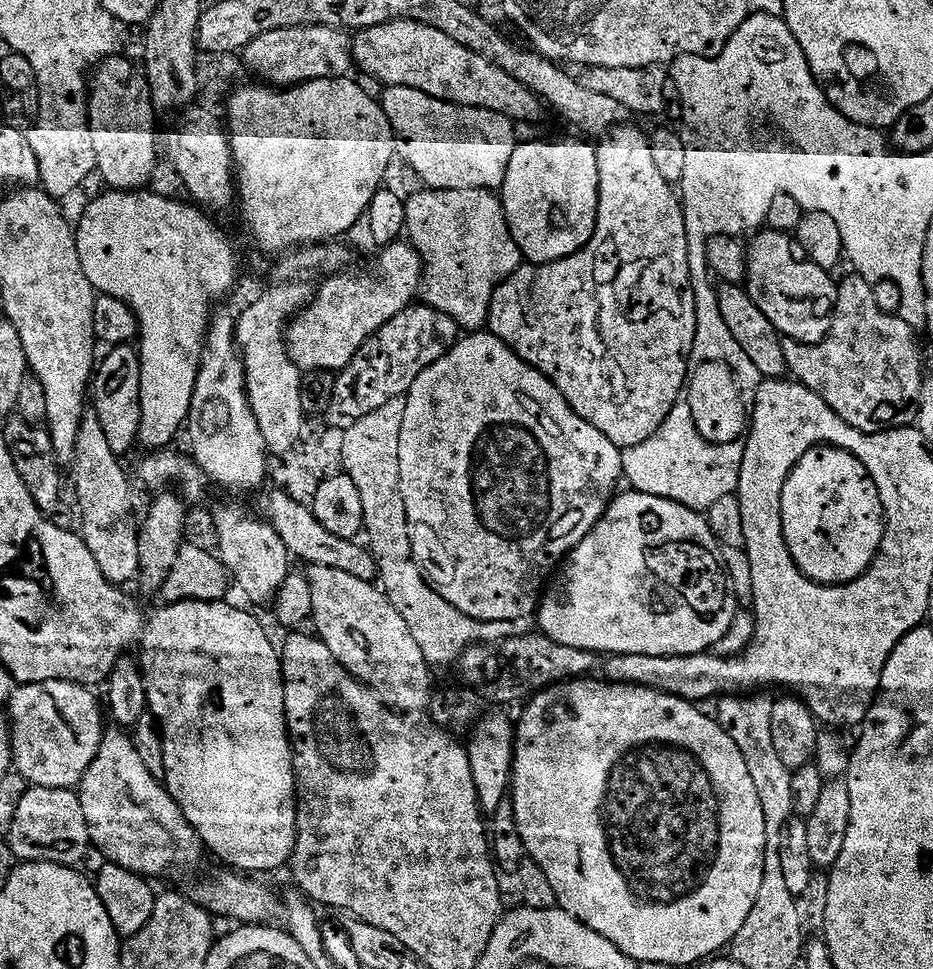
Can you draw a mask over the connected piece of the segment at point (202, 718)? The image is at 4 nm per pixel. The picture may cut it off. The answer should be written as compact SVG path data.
M188 600L188 616L184 616L184 700L160 700L160 712L154 717L164 735L164 768L168 771L166 787L178 802L182 814L200 835L200 842L209 853L221 860L221 865L245 874L272 872L289 863L296 845L296 771L292 761L292 742L286 718L284 666L281 653L272 645L268 632L248 612L219 600Z

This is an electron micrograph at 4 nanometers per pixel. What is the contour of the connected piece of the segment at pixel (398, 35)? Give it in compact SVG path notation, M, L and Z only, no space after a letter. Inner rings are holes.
M388 20L387 22L372 22L355 33L351 41L352 58L357 69L361 68L368 76L381 80L384 86L406 86L410 90L420 90L430 98L445 100L448 104L460 104L463 108L485 108L487 112L497 112L513 122L519 120L536 120L540 116L542 101L522 82L510 78L498 66L494 66L486 58L466 50L454 38L442 34L442 30L434 30L425 24L413 20Z

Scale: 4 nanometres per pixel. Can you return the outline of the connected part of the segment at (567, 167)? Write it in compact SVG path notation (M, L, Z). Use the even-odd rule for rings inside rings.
M575 139L517 147L504 186L499 189L508 228L520 248L521 257L529 264L565 260L583 250L597 235L600 219L598 158L591 143Z

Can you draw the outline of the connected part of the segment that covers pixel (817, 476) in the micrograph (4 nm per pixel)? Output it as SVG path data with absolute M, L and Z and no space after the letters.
M831 446L812 448L789 474L780 503L783 507L784 541L788 543L790 554L801 572L815 584L848 584L868 571L880 550L886 515L880 489L857 456Z

